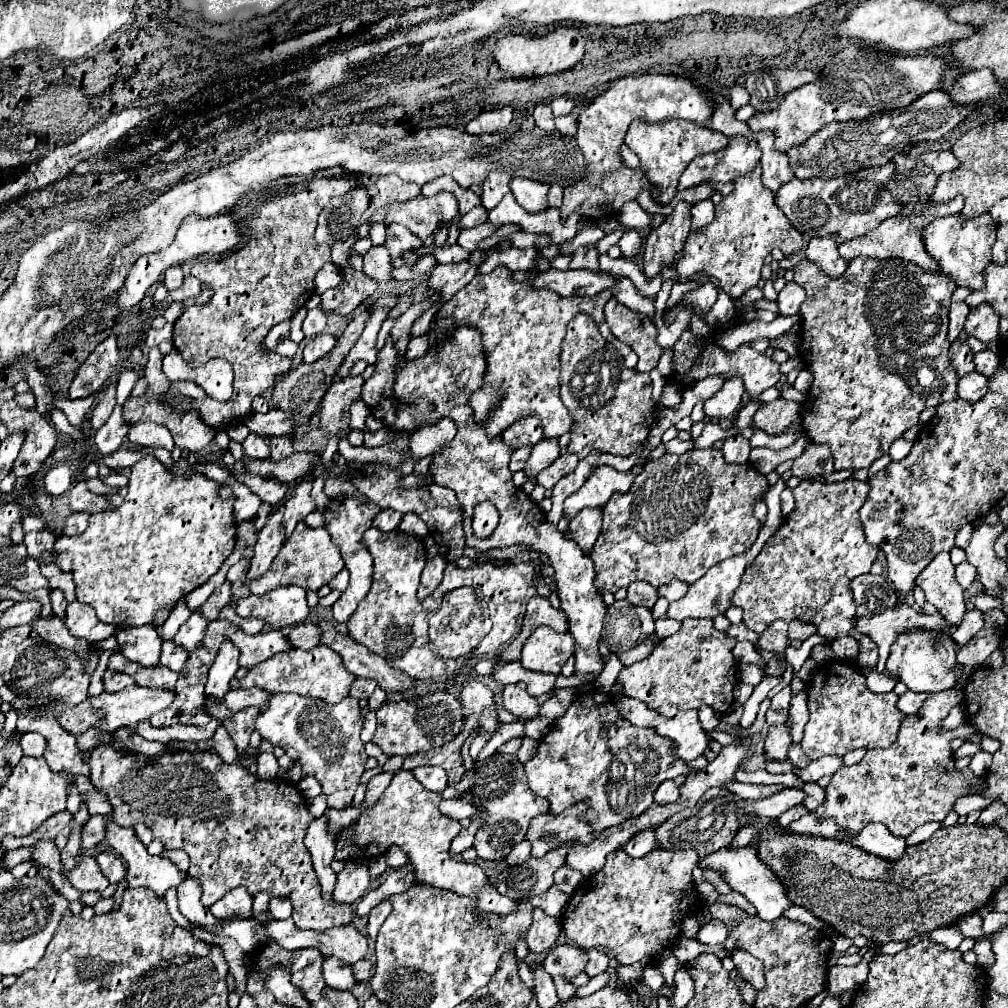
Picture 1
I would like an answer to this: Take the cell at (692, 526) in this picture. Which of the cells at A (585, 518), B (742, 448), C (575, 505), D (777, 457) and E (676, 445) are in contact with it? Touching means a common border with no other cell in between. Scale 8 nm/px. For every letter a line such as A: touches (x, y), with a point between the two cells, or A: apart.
A: touches (600, 531)
B: touches (730, 462)
C: touches (628, 488)
D: touches (756, 468)
E: touches (681, 453)

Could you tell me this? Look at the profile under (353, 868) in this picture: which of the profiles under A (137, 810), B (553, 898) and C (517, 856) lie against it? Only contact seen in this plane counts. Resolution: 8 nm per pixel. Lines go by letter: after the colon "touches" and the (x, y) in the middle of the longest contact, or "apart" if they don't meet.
A: touches (342, 902)
B: apart
C: apart

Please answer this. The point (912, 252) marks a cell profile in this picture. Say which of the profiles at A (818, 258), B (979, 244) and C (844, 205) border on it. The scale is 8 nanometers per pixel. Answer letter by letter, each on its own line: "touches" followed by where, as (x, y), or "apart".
A: touches (840, 254)
B: touches (925, 245)
C: touches (871, 229)

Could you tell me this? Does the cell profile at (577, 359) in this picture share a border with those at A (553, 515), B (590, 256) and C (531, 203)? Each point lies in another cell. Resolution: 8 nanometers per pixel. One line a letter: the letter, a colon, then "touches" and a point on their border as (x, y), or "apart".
A: touches (591, 452)
B: apart
C: apart

